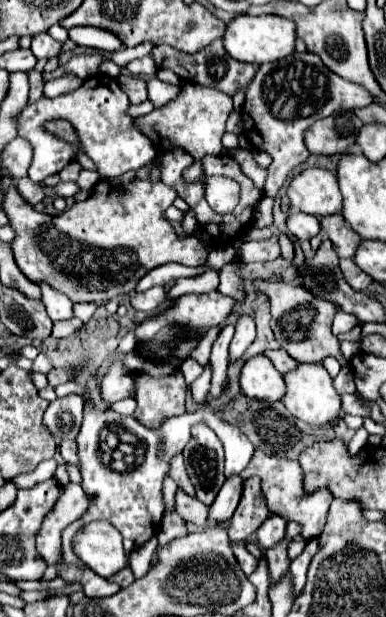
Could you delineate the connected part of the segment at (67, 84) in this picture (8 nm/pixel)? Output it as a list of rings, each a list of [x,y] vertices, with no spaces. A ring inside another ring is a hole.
[[[65,74],[61,78],[55,78],[55,80],[45,82],[45,94],[51,96],[51,98],[55,98],[55,96],[61,96],[61,94],[73,90],[73,88],[79,88],[81,84],[83,84],[81,78],[77,78],[73,74]]]

